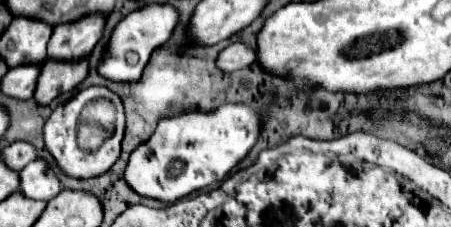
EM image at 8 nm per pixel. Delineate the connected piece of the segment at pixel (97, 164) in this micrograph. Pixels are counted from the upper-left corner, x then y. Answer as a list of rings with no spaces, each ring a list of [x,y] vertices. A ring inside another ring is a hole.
[[[90,86],[90,88],[84,88],[84,90],[76,92],[70,100],[58,104],[52,110],[52,116],[48,118],[48,122],[44,126],[44,142],[46,142],[46,148],[52,152],[52,156],[56,158],[58,166],[68,176],[74,176],[74,178],[92,178],[96,174],[104,174],[104,170],[108,170],[118,160],[118,156],[120,156],[120,142],[124,138],[124,130],[126,130],[126,114],[124,114],[124,106],[122,106],[120,96],[116,96],[112,90],[108,90],[104,86]],[[100,94],[104,94],[104,98],[112,98],[112,102],[116,102],[116,112],[118,112],[116,132],[114,132],[114,136],[108,142],[104,142],[104,146],[100,146],[98,150],[90,152],[90,150],[82,150],[78,146],[78,140],[76,140],[76,122],[78,122],[78,116],[80,116],[80,110],[84,108],[84,104],[90,102],[92,98],[100,98]]]

